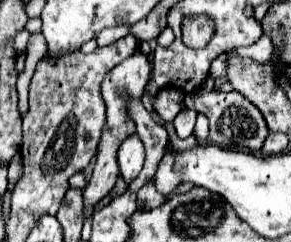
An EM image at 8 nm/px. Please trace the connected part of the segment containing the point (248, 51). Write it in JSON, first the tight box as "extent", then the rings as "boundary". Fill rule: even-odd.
{"extent":[234,35,272,63],"boundary":[[[262,35],[262,39],[258,39],[254,45],[250,47],[242,47],[242,49],[234,49],[240,57],[252,57],[256,59],[258,63],[266,63],[272,59],[272,41]]]}

